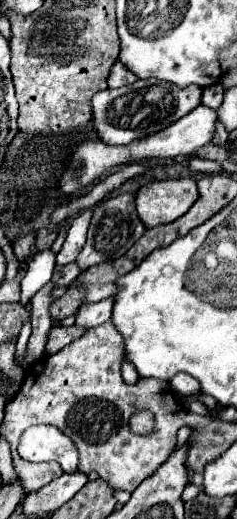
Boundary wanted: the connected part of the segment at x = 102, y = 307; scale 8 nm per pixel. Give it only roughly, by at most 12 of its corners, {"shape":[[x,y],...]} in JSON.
{"shape":[[114,297],[82,305],[76,325],[98,327],[110,319]]}

